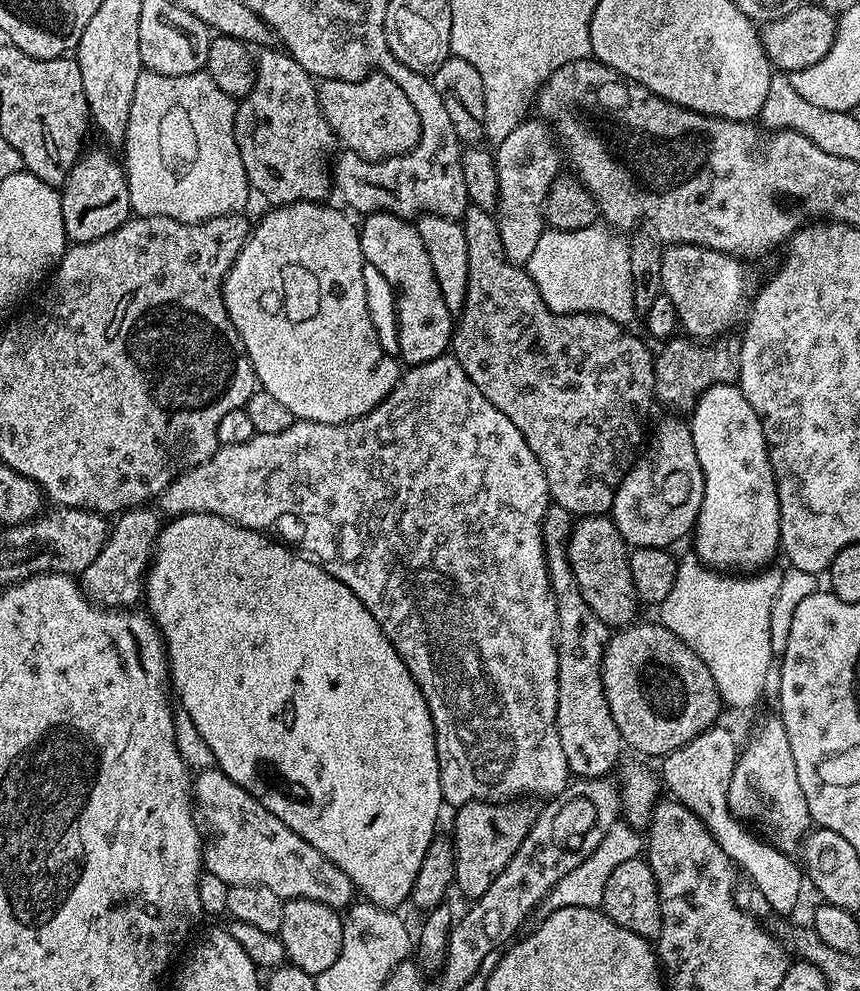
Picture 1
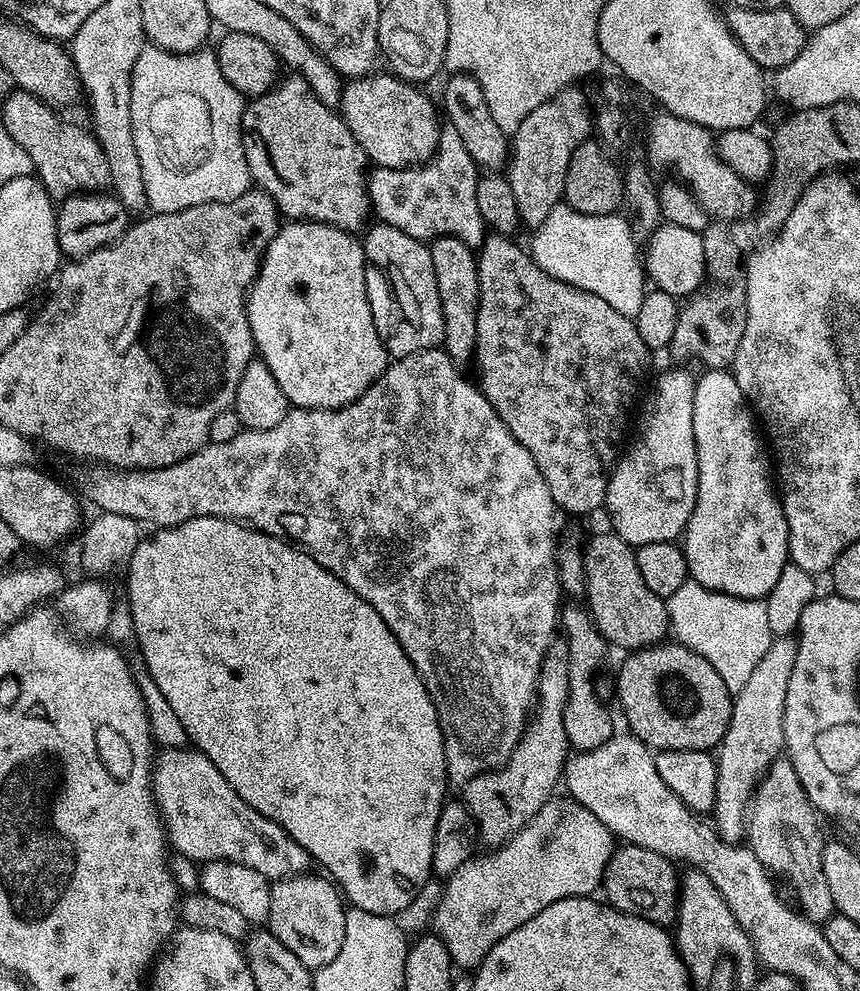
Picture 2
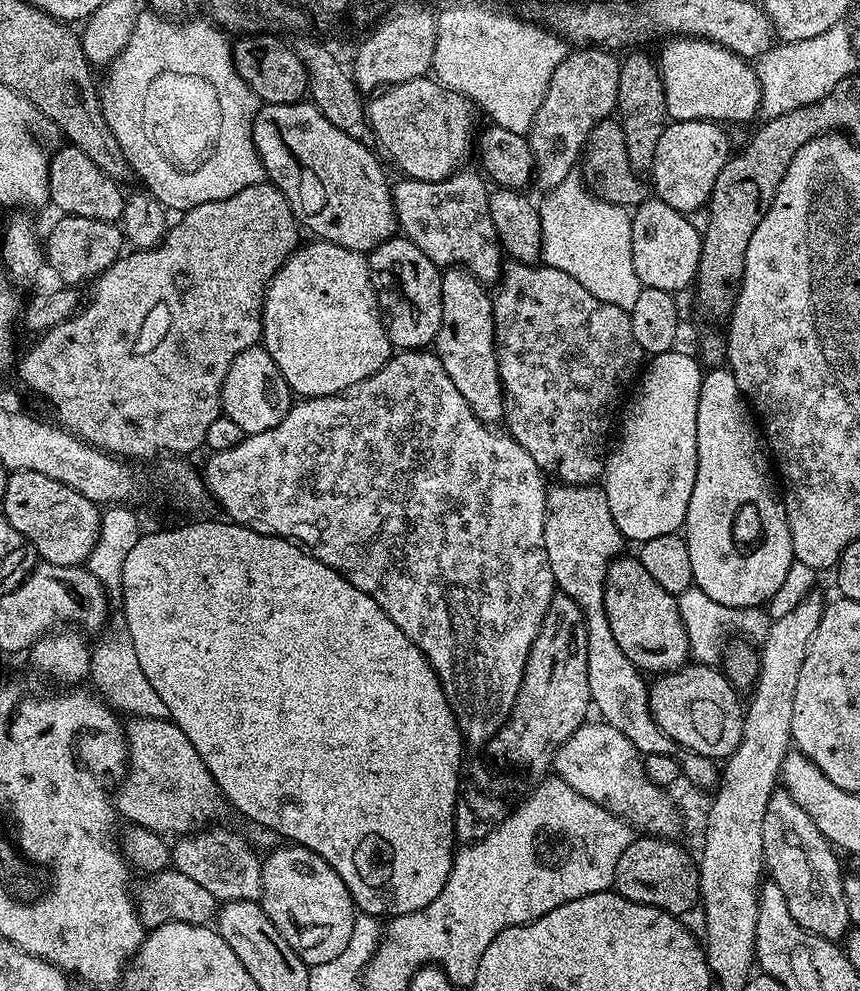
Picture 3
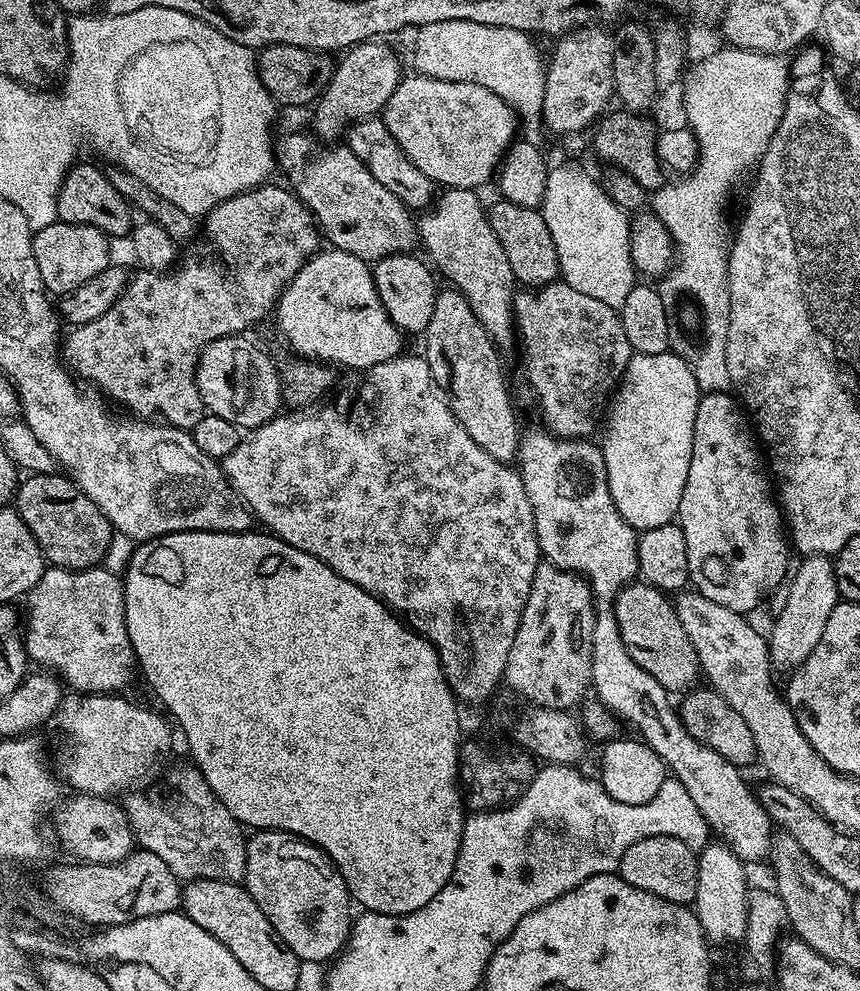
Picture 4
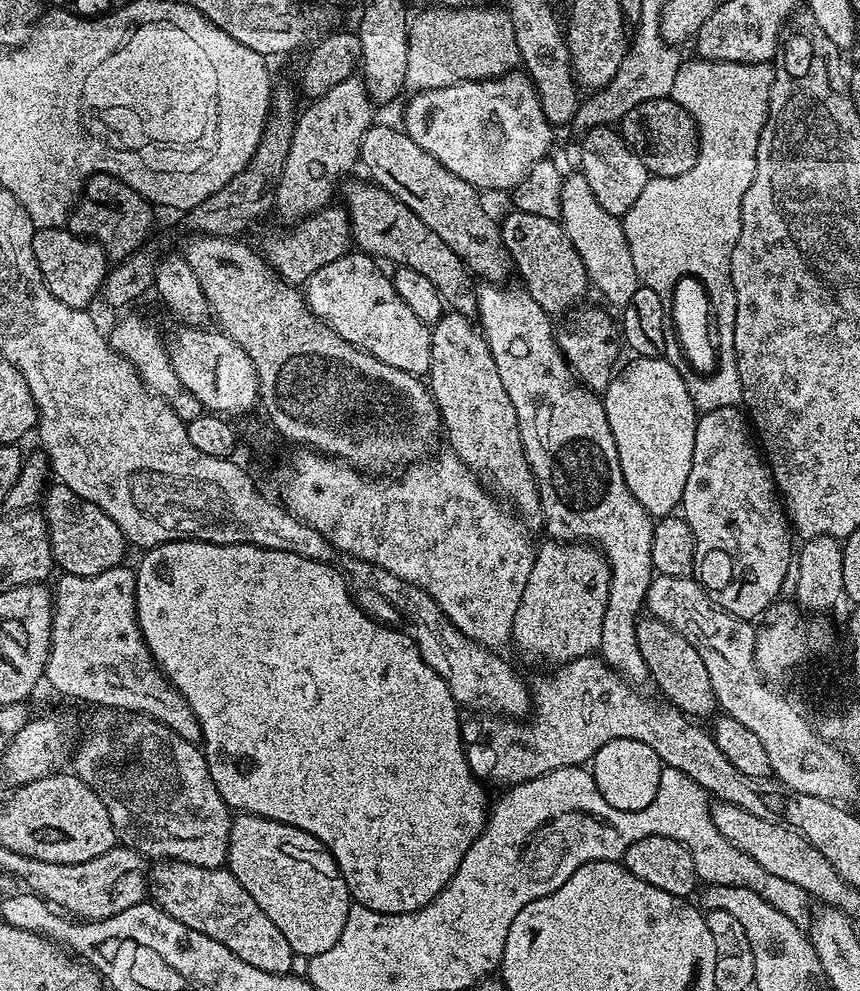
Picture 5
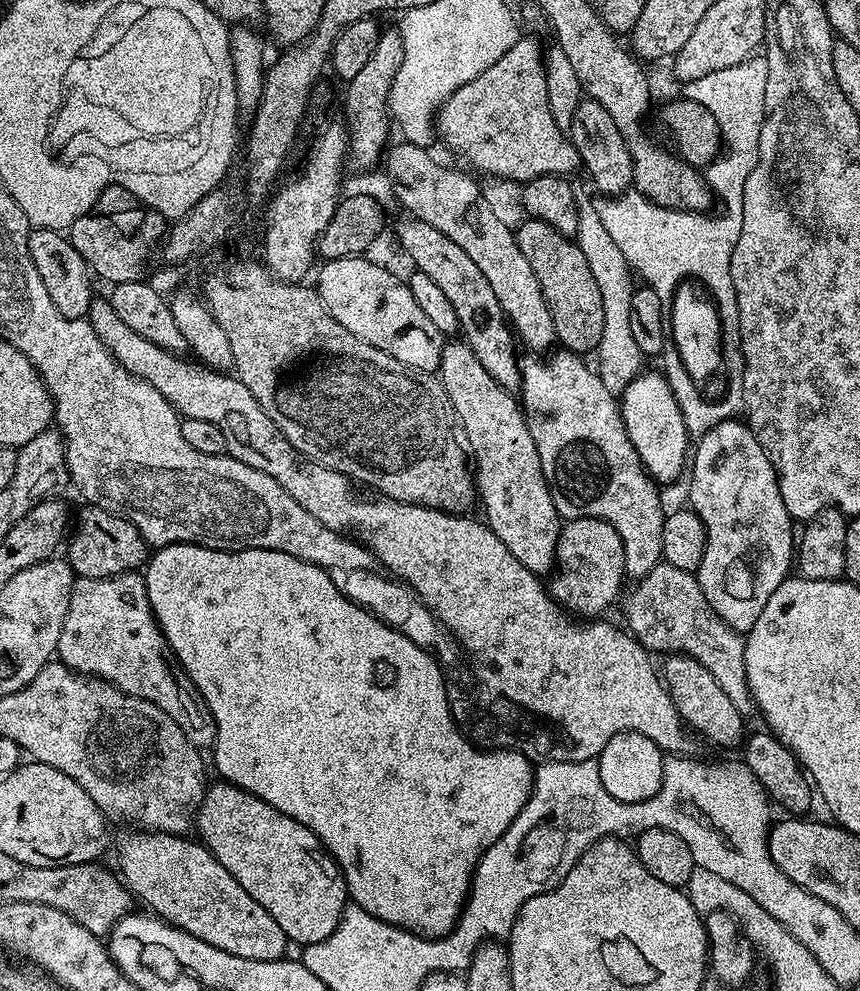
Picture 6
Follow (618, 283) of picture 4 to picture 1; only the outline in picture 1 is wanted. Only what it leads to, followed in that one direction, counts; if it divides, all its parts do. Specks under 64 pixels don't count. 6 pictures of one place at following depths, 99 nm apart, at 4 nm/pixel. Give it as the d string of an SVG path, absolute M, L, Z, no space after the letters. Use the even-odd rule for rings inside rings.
M593 226L582 230L545 230L542 238L538 238L538 246L534 254L530 254L526 271L538 286L538 294L542 294L542 302L552 312L597 312L599 316L610 318L614 322L628 326L632 319L637 319L634 310L634 290L630 274L630 254L628 244L620 241L615 231L604 226Z

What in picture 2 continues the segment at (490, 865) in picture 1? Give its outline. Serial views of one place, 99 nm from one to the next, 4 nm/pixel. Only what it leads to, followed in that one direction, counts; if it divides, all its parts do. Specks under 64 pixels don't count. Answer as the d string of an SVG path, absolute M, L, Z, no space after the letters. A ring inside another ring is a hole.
M553 643L549 653L544 657L544 665L540 668L540 683L538 695L534 705L534 715L529 719L528 727L524 729L518 746L512 752L512 756L501 768L495 768L493 772L484 772L480 776L469 780L463 785L464 804L480 831L480 840L489 844L489 849L495 850L505 844L516 832L521 832L532 821L534 814L546 806L546 802L553 799L552 792L561 783L566 757L570 752L570 745L566 738L566 726L564 725L564 707L568 701L568 649L563 643Z

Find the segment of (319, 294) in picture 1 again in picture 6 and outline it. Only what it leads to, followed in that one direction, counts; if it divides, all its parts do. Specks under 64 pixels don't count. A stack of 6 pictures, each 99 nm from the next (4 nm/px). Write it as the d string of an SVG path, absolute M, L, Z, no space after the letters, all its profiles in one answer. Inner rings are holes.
M367 255L324 260L319 265L318 291L326 310L350 334L362 342L390 354L392 360L417 374L432 374L440 367L446 337L426 318L422 306L410 294L407 283L387 272Z

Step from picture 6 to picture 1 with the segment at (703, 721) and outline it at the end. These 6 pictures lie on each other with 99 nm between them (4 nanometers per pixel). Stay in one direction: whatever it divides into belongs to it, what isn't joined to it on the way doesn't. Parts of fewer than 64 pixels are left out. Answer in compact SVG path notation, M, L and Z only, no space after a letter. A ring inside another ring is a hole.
M607 515L577 519L572 525L566 547L570 570L574 570L574 578L582 598L586 598L586 606L590 606L590 610L594 610L594 614L598 614L609 629L627 628L637 619L638 600L628 561L630 546L616 529L615 522Z

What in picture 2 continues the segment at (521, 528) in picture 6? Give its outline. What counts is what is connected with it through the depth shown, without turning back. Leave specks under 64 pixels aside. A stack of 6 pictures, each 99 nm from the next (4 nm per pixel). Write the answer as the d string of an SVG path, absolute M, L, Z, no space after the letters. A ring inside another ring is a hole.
M438 236L430 244L434 278L438 278L438 298L442 302L444 339L442 347L458 366L471 361L476 354L476 307L478 306L477 253L466 242L453 236Z

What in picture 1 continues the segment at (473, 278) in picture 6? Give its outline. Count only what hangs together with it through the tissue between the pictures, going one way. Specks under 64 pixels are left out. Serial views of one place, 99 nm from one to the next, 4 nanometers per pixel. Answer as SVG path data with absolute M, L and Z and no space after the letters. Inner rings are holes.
M268 46L261 52L254 60L252 89L237 103L234 122L236 146L242 154L242 166L246 166L248 183L272 206L299 200L327 201L334 185L329 169L324 169L324 159L334 137L320 109L317 81L279 47Z

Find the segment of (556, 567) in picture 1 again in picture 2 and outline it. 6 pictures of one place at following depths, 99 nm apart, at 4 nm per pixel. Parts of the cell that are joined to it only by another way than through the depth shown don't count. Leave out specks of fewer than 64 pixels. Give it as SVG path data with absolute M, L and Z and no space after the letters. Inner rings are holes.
M565 603L560 609L559 627L562 629L563 643L568 649L568 701L564 707L564 725L569 745L576 752L589 752L602 746L614 735L612 716L606 705L600 701L596 689L596 675L604 655L610 652L610 645L592 621L587 607Z

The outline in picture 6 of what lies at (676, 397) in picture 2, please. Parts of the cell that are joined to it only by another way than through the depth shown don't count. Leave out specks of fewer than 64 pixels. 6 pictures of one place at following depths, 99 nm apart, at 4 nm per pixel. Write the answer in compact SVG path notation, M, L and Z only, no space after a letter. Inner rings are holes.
M641 371L618 396L618 403L626 434L644 471L660 486L678 479L680 471L683 468L685 471L690 456L690 437L682 418L682 410L678 410L678 402L674 402L674 394L670 394L670 386L664 375L659 371Z

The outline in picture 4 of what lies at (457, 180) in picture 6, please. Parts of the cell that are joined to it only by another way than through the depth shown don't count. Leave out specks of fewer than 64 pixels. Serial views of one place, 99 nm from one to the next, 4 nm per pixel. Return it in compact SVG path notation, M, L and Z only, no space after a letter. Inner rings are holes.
M383 119L355 121L347 129L346 146L360 159L362 166L366 166L366 170L370 170L370 174L374 174L374 178L378 178L378 182L382 182L382 186L386 186L386 190L390 190L390 194L397 196L410 210L424 210L433 203L432 180L422 174L422 170L418 170L410 158L406 158L402 146L398 146L390 130L386 130Z

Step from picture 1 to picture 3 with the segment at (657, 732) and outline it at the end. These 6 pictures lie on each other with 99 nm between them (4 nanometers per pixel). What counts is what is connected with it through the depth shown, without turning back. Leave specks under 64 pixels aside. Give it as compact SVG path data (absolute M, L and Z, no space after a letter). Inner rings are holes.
M689 662L682 668L657 675L648 684L648 701L656 725L681 749L727 761L742 740L744 708L737 689L719 667Z

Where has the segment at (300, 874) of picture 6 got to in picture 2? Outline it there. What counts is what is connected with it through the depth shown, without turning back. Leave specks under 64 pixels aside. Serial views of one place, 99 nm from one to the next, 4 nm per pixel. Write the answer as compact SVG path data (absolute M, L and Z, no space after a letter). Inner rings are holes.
M301 874L286 876L272 884L270 918L267 931L273 932L302 962L315 970L326 966L338 955L342 938L346 934L346 900L339 887L327 875Z

